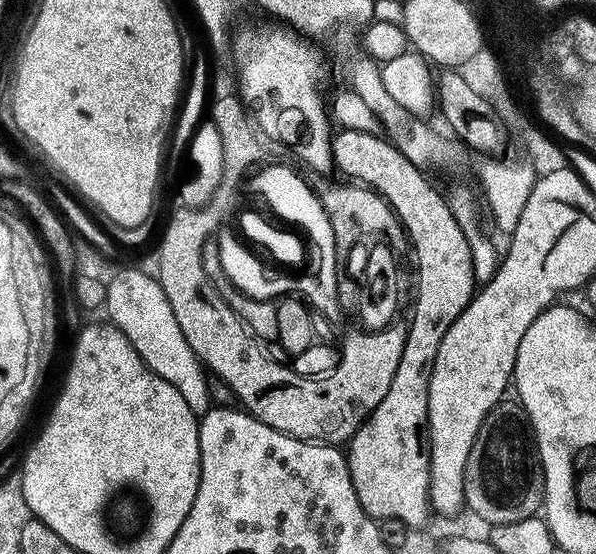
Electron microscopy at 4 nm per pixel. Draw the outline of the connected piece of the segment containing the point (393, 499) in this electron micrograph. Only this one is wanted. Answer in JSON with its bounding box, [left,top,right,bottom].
[348,357,430,519]

